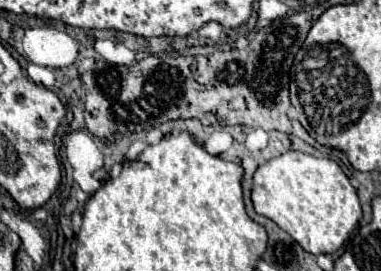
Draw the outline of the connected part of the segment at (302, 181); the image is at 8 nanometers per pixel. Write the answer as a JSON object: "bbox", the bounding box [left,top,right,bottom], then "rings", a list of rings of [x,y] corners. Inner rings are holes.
{"bbox":[252,151,362,255],"rings":[[[288,151],[276,159],[270,159],[262,167],[258,167],[258,171],[254,173],[252,203],[254,203],[256,213],[272,219],[294,241],[298,241],[304,251],[314,253],[314,255],[338,251],[362,219],[362,209],[360,209],[356,189],[350,185],[340,165],[332,159],[318,159],[308,153],[300,153],[300,151]]]}

